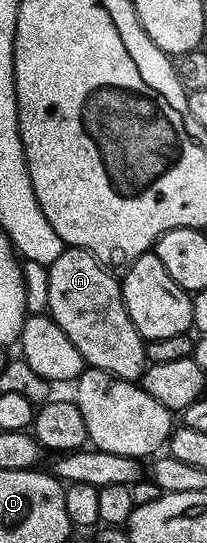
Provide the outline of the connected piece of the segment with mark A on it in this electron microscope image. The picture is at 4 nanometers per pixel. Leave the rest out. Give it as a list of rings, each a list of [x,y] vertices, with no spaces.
[[[66,246],[65,252],[48,264],[47,271],[47,314],[57,322],[59,329],[63,329],[63,333],[67,333],[71,345],[79,349],[86,364],[121,379],[140,380],[147,366],[146,340],[137,332],[127,313],[118,276],[113,276],[116,274],[90,251],[71,246]]]

